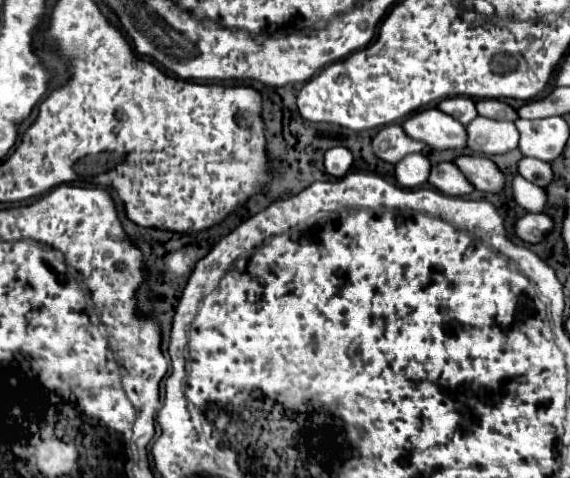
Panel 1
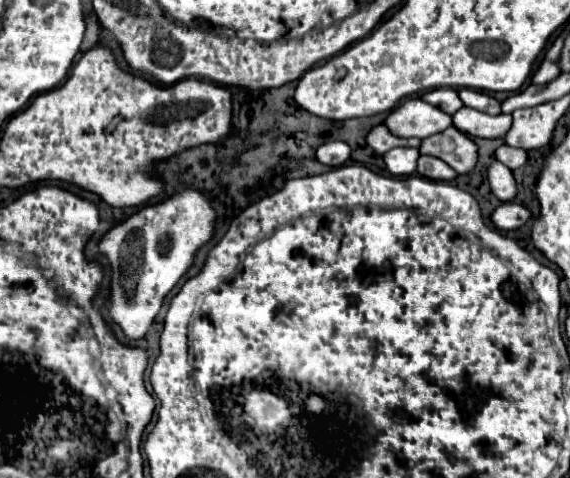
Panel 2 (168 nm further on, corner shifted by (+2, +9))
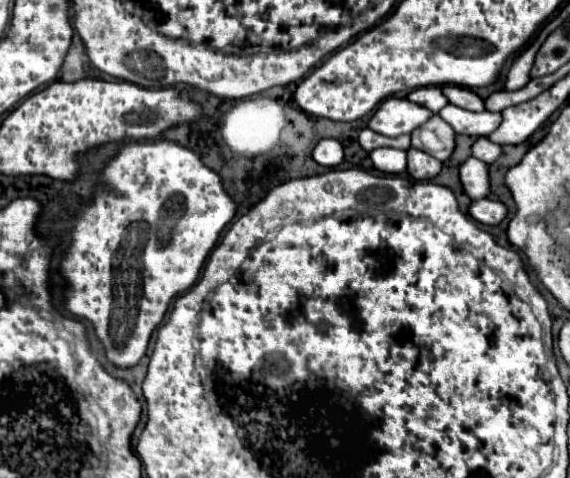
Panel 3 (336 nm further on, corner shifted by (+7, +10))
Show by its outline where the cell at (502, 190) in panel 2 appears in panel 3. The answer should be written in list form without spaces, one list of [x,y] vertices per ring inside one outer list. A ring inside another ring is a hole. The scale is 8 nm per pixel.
[[[470,157],[460,167],[460,179],[470,199],[484,199],[490,195],[490,175],[488,175],[488,165],[484,161]]]

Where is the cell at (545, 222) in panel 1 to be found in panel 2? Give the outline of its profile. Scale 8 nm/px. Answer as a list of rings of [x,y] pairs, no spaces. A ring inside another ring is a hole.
[[[507,202],[507,204],[499,204],[493,214],[491,214],[491,222],[499,228],[499,230],[517,230],[519,226],[523,226],[527,220],[531,218],[529,210],[521,204],[515,202]]]

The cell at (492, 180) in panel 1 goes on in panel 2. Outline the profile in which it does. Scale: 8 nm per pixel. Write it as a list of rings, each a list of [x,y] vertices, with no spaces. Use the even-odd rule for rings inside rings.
[[[455,126],[425,138],[419,146],[419,152],[447,162],[457,174],[469,172],[477,162],[477,146]]]

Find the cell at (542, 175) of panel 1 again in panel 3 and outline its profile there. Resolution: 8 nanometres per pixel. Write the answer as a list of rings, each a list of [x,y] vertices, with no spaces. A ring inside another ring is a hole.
[[[480,137],[474,147],[472,147],[472,155],[484,163],[494,163],[500,155],[502,155],[502,147],[496,143],[490,143],[488,139]]]

